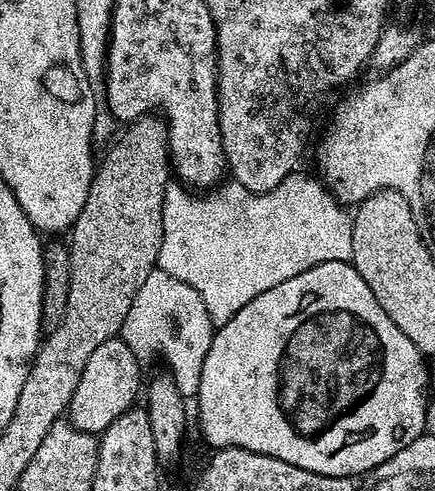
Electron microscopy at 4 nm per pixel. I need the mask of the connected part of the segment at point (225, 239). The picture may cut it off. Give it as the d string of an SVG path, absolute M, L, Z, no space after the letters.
M292 173L288 177L284 177L284 181L280 181L280 185L276 185L276 189L272 189L263 195L252 193L248 189L244 189L244 185L233 181L227 182L227 187L220 185L215 189L207 190L205 193L195 193L182 185L167 187L164 209L162 210L162 244L156 264L157 270L176 277L176 281L184 281L184 285L192 285L192 289L196 289L196 293L200 293L200 301L204 301L204 309L208 309L208 317L213 321L215 328L219 328L223 327L228 321L232 321L232 317L236 317L236 313L240 313L240 309L244 309L244 305L248 305L248 301L252 301L252 297L260 297L260 293L273 289L275 285L280 285L280 281L289 281L291 277L296 277L296 273L304 273L304 269L312 269L324 261L350 262L354 216L330 194L321 178L311 175Z

